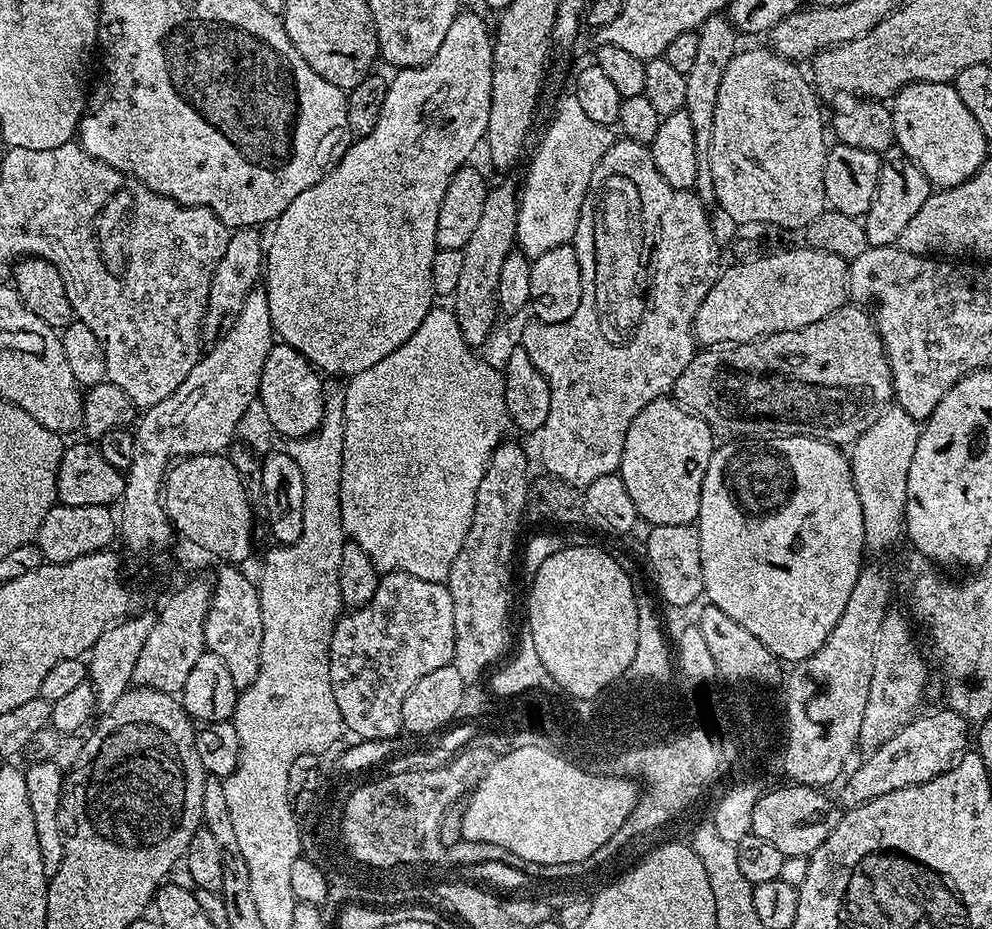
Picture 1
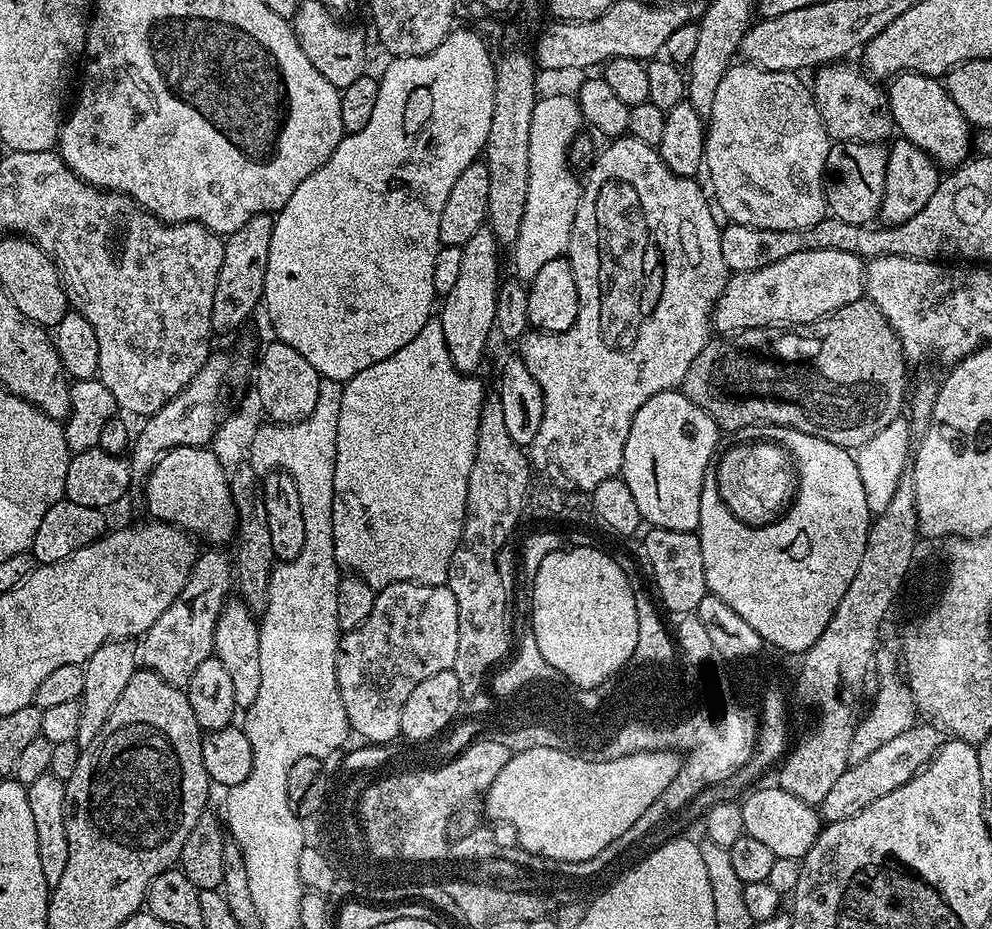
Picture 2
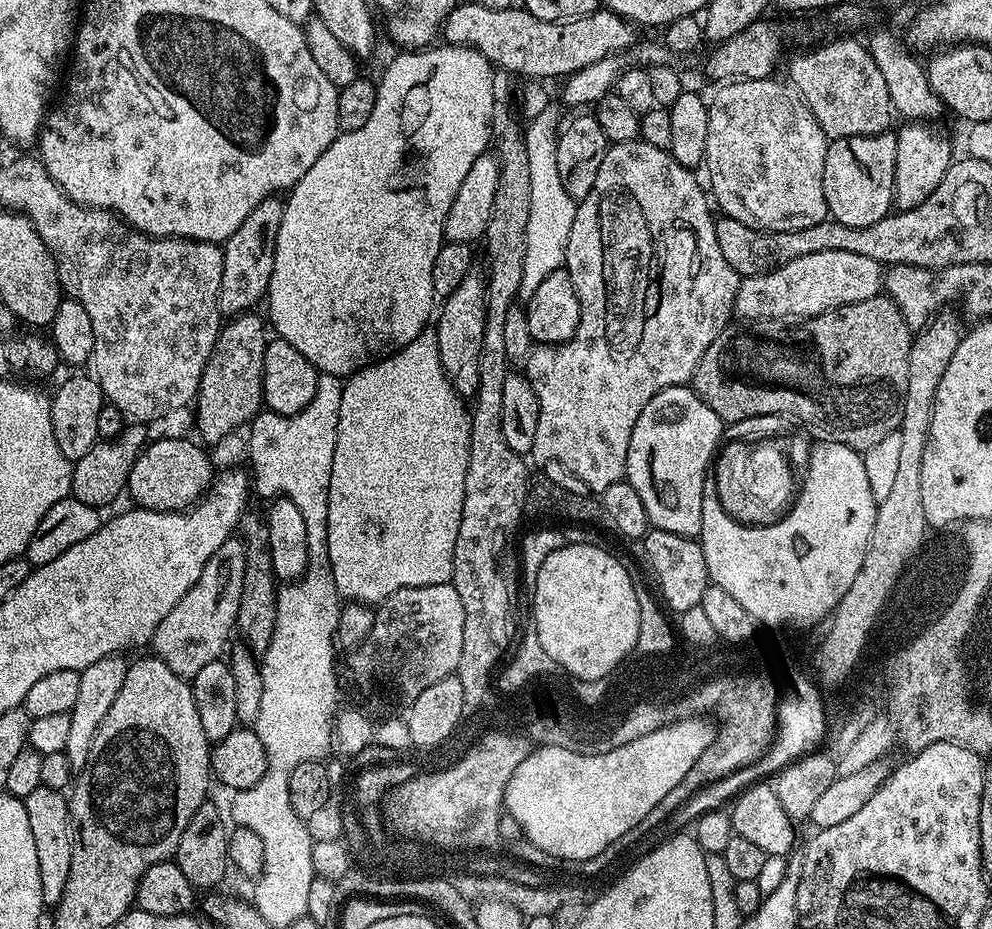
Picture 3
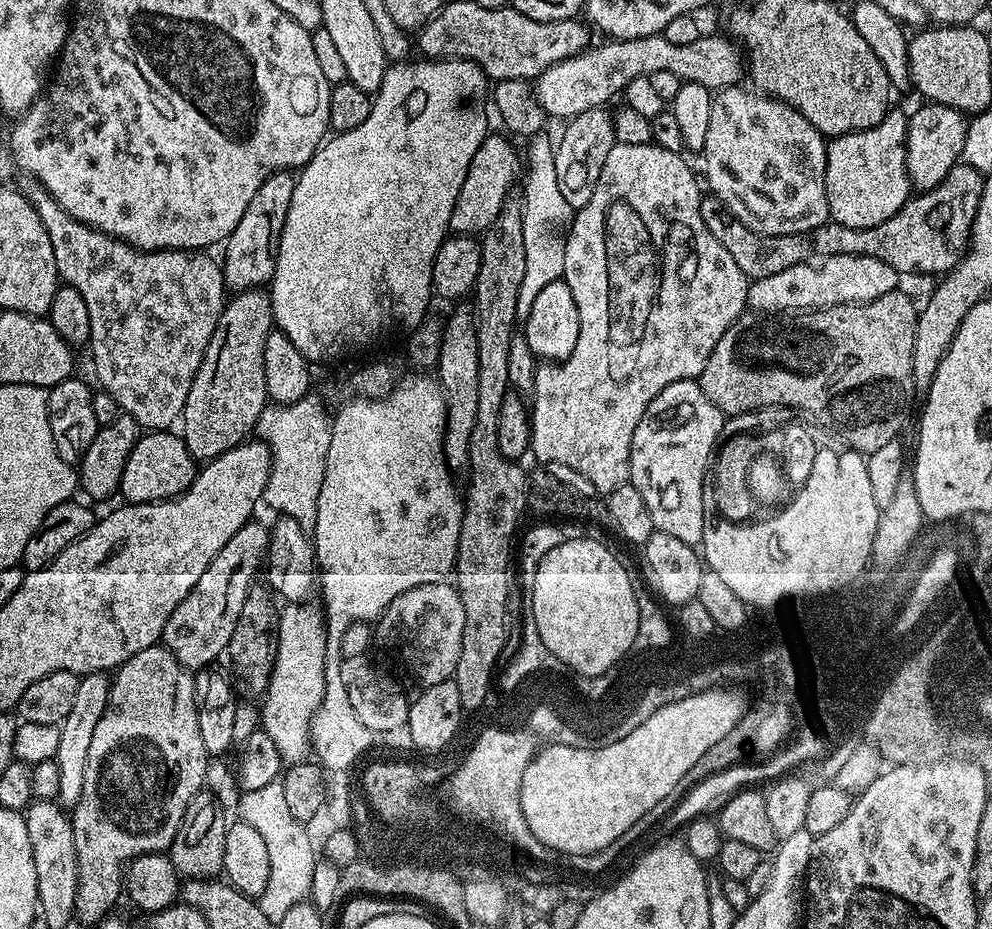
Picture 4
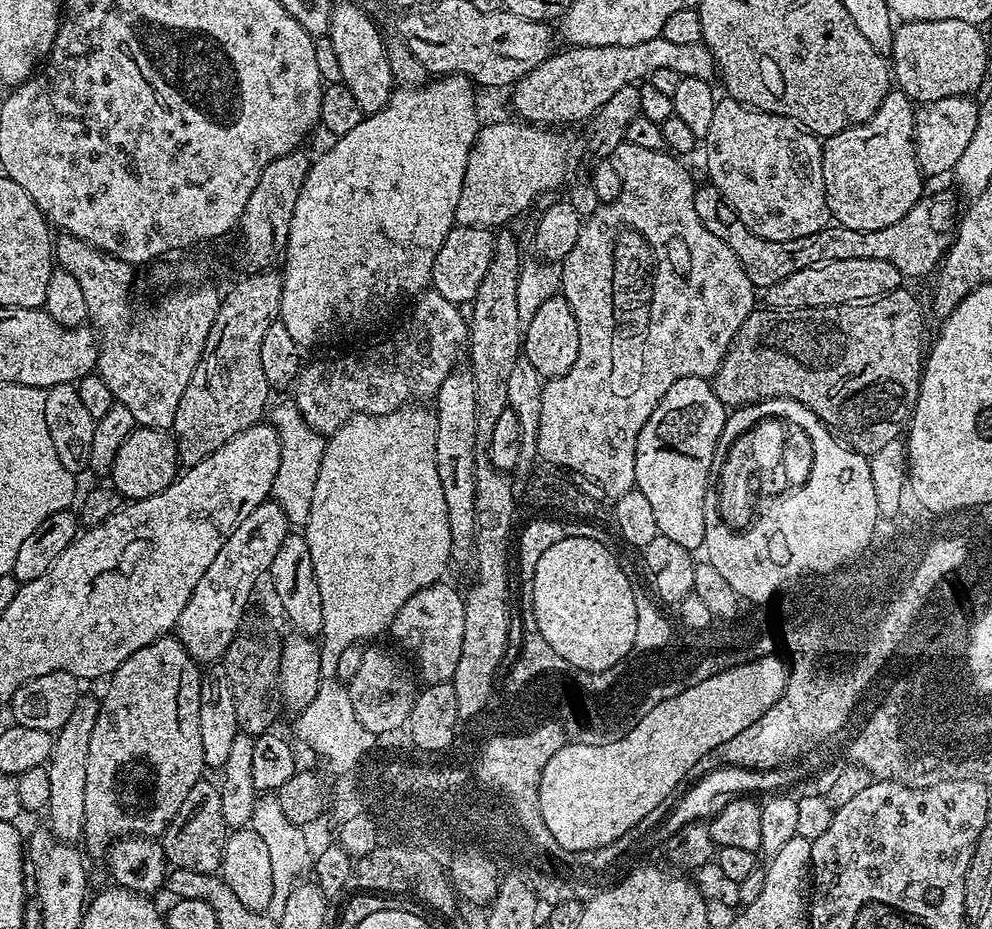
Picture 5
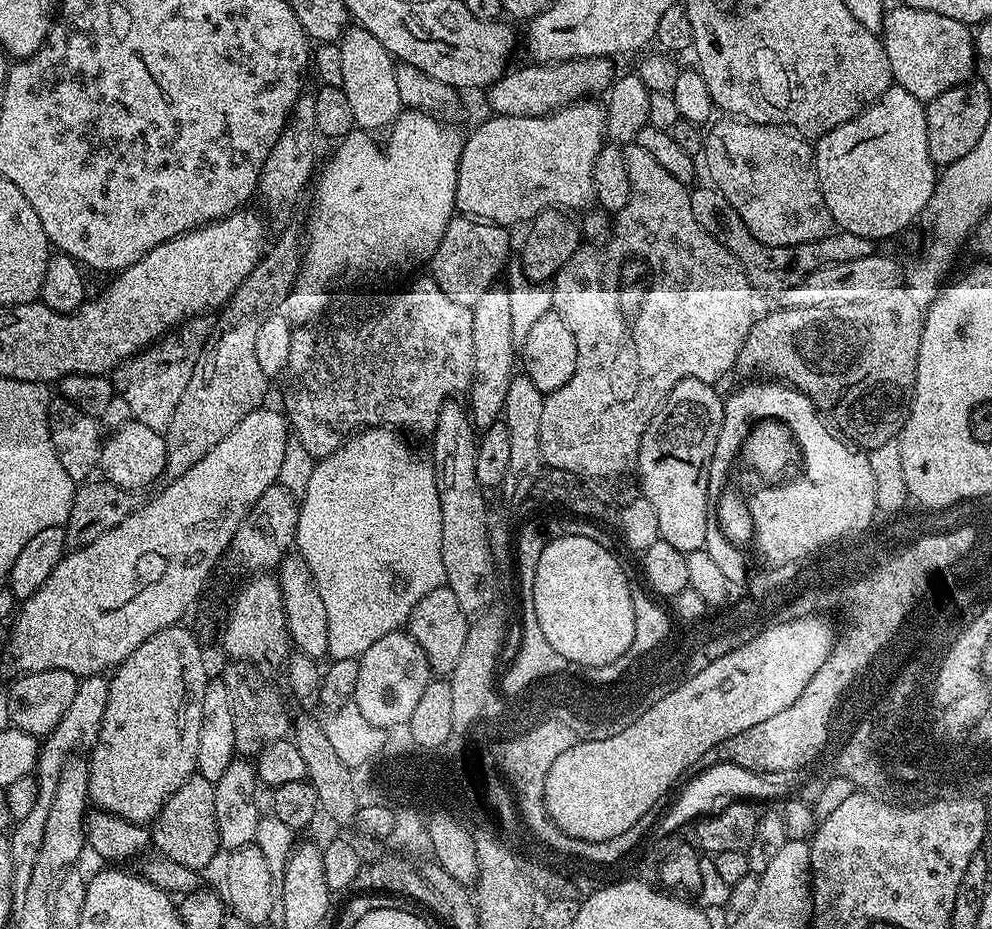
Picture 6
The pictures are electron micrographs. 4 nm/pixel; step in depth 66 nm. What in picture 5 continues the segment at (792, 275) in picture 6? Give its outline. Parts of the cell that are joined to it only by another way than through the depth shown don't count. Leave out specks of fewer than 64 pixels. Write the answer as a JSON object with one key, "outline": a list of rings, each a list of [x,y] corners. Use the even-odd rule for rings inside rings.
{"outline":[[[711,186],[701,187],[694,194],[694,210],[698,210],[698,218],[702,218],[702,226],[714,234],[714,238],[722,238],[730,250],[734,250],[734,258],[742,262],[742,270],[746,270],[746,278],[750,278],[753,288],[767,290],[782,278],[790,278],[798,270],[806,270],[815,264],[838,262],[846,258],[870,258],[878,262],[890,262],[901,274],[901,277],[928,276],[940,268],[948,249],[952,246],[953,237],[957,233],[958,213],[956,200],[948,192],[936,192],[921,196],[911,210],[894,226],[886,226],[886,230],[850,230],[839,226],[829,226],[818,230],[815,234],[806,234],[806,238],[794,238],[786,242],[774,242],[756,236],[742,222],[740,215],[724,200],[724,196]]]}

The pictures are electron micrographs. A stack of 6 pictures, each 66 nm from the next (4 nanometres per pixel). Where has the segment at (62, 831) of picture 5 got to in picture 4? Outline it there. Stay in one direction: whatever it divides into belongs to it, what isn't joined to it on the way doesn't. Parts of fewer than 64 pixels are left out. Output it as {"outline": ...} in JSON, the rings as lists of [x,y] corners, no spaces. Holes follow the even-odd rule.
{"outline":[[[89,672],[81,675],[78,682],[78,695],[74,697],[74,707],[58,726],[60,733],[55,758],[59,773],[58,800],[65,809],[75,808],[78,798],[82,798],[82,785],[86,778],[86,758],[90,755],[90,742],[94,738],[94,730],[98,727],[98,718],[102,718],[102,710],[106,710],[106,702],[111,689],[109,677],[104,672]]]}

